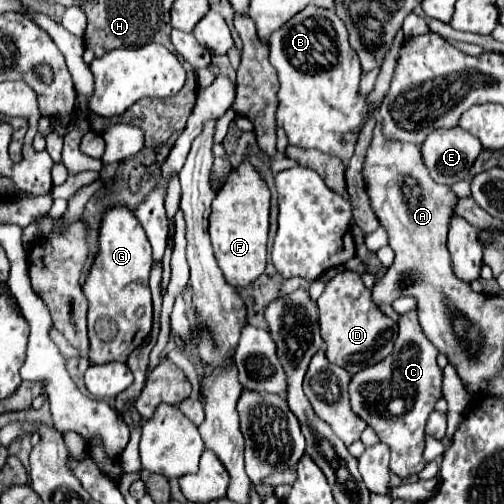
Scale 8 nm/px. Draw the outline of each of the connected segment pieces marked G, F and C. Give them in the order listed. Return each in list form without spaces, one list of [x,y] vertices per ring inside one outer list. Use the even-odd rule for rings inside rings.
[[[128,205],[108,207],[102,215],[98,253],[82,285],[88,299],[90,361],[126,361],[128,355],[152,331],[152,297],[148,277],[152,269],[152,249],[142,225]]]
[[[242,163],[236,171],[228,175],[226,183],[220,187],[216,199],[212,201],[210,239],[216,261],[232,287],[246,287],[264,273],[268,253],[268,207],[270,191],[264,179],[248,163]]]
[[[408,311],[398,319],[400,333],[394,343],[394,351],[380,363],[370,365],[358,371],[350,381],[350,401],[352,411],[366,421],[368,427],[380,437],[382,443],[390,447],[392,459],[390,469],[400,479],[410,475],[418,475],[424,467],[424,427],[430,411],[434,411],[434,403],[442,397],[442,369],[436,365],[436,347],[422,335],[422,327],[418,323],[418,313]],[[390,397],[404,397],[406,399],[406,415],[394,417],[388,413]]]

